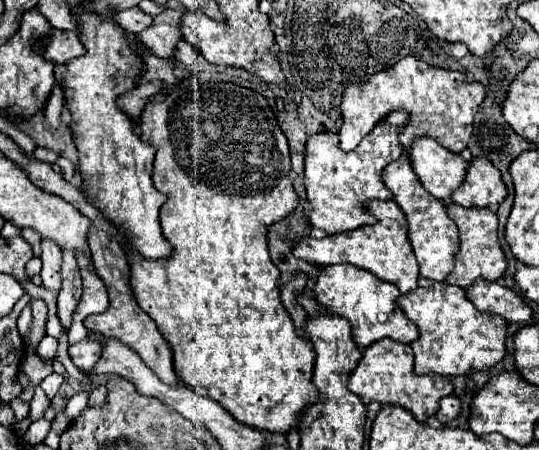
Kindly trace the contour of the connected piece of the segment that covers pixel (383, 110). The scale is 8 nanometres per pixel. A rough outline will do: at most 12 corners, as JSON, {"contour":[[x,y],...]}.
{"contour":[[405,57],[343,93],[339,147],[391,111],[461,153],[485,99],[459,71]]}

